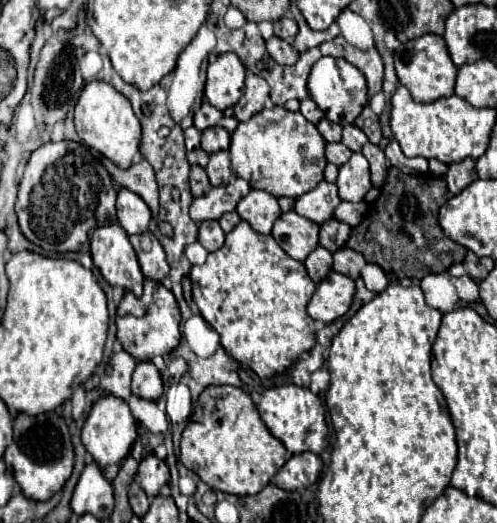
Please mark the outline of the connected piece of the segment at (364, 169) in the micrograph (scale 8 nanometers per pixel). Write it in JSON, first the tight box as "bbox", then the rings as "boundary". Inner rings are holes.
{"bbox":[336,154,372,202],"boundary":[[[352,154],[352,158],[340,166],[340,174],[336,180],[340,190],[340,198],[348,202],[364,200],[364,194],[372,188],[368,160],[362,154]]]}

